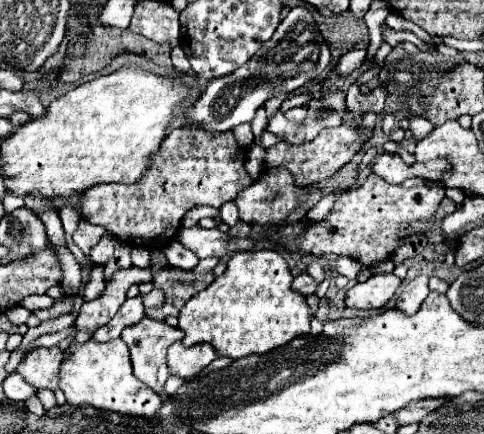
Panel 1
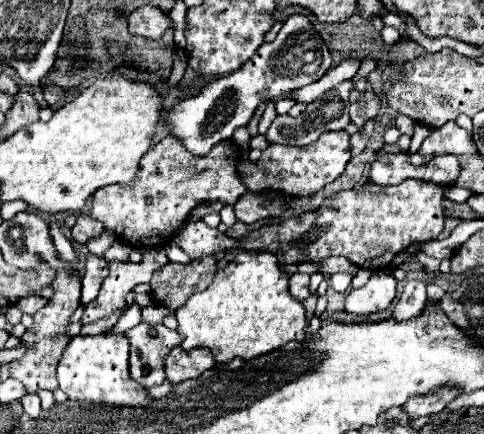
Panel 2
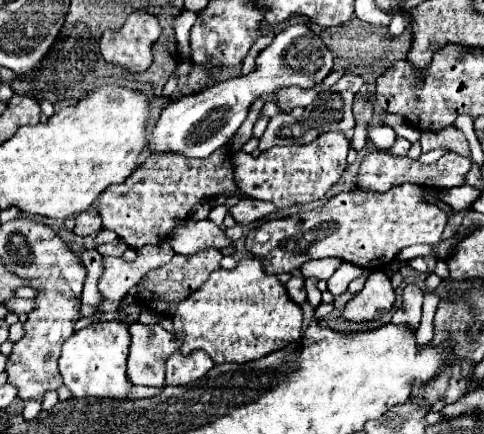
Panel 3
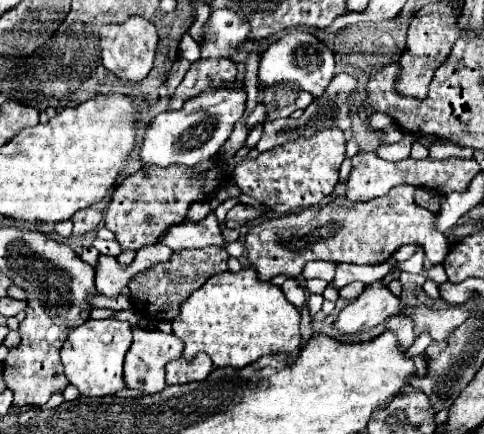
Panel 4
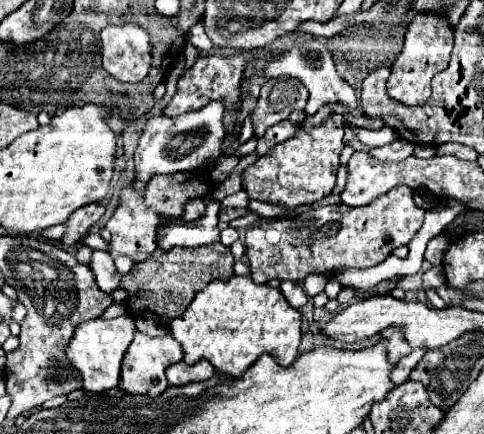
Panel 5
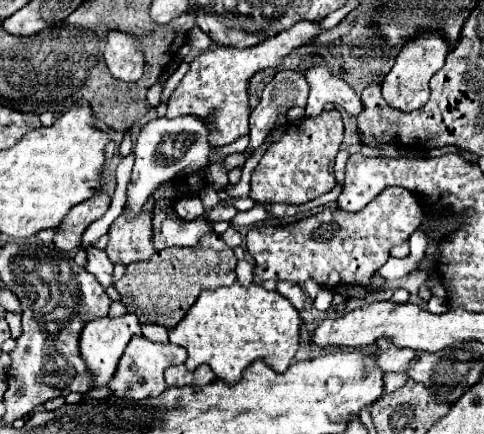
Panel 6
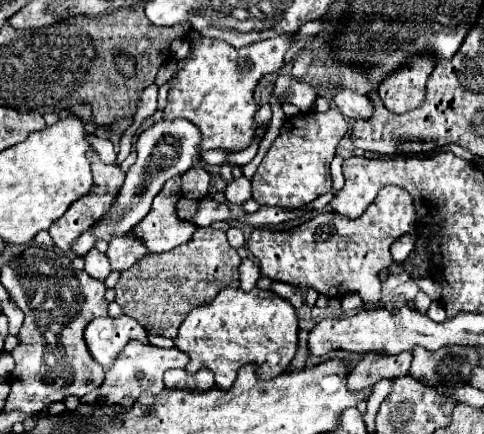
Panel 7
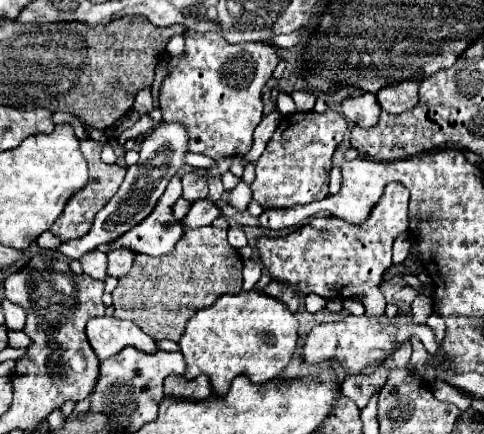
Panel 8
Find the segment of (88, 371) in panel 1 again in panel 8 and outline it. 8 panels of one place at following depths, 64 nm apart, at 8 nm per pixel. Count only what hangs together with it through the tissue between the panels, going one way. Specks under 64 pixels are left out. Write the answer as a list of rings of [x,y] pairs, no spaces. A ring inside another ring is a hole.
[[[108,316],[92,318],[86,326],[86,334],[100,360],[106,360],[118,354],[122,348],[130,344],[145,353],[158,352],[156,340],[144,334],[136,324],[128,320],[118,320]]]

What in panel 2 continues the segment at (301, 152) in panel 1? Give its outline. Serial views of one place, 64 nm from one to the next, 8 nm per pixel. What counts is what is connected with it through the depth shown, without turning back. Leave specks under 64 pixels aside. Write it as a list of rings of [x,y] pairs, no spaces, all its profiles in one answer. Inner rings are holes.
[[[326,132],[310,146],[282,146],[270,144],[258,162],[250,162],[246,152],[240,154],[240,172],[244,172],[244,184],[250,192],[278,192],[286,198],[314,196],[326,184],[334,182],[350,160],[350,136],[340,132]]]

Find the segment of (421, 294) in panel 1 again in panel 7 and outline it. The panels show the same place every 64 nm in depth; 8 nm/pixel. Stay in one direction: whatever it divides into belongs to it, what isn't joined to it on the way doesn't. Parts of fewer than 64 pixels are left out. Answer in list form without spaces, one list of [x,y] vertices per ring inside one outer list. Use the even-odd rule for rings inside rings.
[[[400,352],[398,356],[364,356],[348,376],[348,388],[352,392],[364,388],[364,386],[374,386],[382,378],[392,378],[392,376],[404,376],[408,374],[412,362],[412,352]]]

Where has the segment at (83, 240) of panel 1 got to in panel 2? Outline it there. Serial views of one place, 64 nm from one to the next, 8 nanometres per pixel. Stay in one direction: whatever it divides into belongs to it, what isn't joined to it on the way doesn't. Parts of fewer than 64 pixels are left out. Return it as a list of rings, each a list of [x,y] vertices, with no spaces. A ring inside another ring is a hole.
[[[80,214],[72,228],[72,236],[76,242],[86,244],[90,238],[96,238],[102,230],[104,230],[104,224],[100,224],[98,220],[92,220],[88,214]]]

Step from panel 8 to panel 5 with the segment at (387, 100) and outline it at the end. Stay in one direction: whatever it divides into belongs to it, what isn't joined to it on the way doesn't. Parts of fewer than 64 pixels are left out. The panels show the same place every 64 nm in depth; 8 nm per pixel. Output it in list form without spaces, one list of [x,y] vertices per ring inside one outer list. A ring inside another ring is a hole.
[[[418,14],[408,26],[404,48],[392,66],[392,74],[386,84],[388,96],[404,106],[422,106],[430,98],[430,80],[434,78],[434,74],[438,74],[448,66],[452,40],[454,32],[442,16]]]

